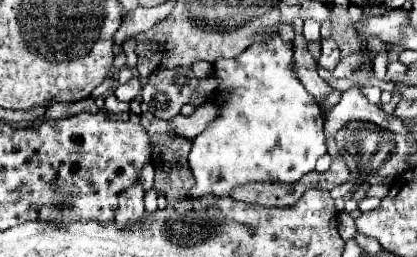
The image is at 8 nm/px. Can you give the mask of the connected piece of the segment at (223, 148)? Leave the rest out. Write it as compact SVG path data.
M272 34L266 42L254 42L238 58L216 60L212 66L212 76L218 80L214 104L218 106L220 116L216 116L214 122L192 140L188 162L196 184L190 190L190 196L226 196L234 186L254 180L298 182L304 174L312 172L316 160L326 154L326 138L322 132L324 116L316 98L296 78L292 42L284 42L278 34Z

